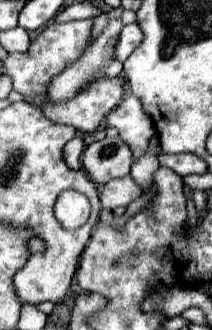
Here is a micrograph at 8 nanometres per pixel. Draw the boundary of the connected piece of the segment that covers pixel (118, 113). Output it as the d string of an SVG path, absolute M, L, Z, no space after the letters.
M135 96L125 98L107 116L107 126L119 128L119 136L131 148L135 160L141 158L141 154L147 152L149 140L155 134L155 126L153 126L151 116L145 114L139 98L135 98Z

